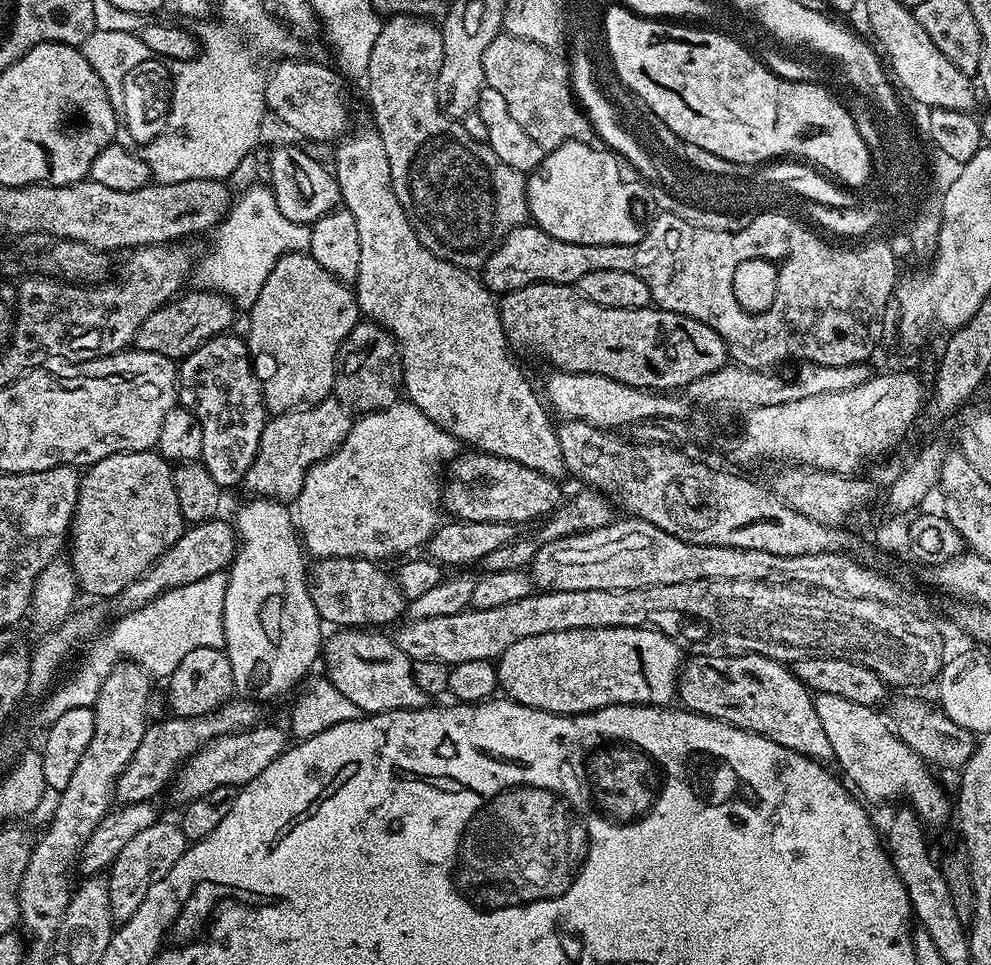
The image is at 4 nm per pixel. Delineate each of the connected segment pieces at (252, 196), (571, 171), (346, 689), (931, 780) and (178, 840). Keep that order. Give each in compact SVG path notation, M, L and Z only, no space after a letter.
M256 184L238 196L238 199L229 208L228 215L220 221L215 229L216 241L213 242L212 249L201 260L199 257L199 287L210 292L220 292L233 301L237 309L251 309L252 304L258 298L258 294L262 294L262 286L266 286L266 278L270 278L270 270L274 270L274 266L287 252L305 251L310 242L311 233L312 229L309 225L292 222L282 214L278 208L278 202L274 200L271 187L264 185L263 188L262 185Z
M566 142L545 155L536 169L527 177L528 215L537 228L542 229L559 240L578 242L579 244L636 244L644 237L645 225L637 224L632 216L632 203L636 198L632 186L626 180L620 180L612 186L612 176L616 175L622 164L616 153L607 147L586 146L582 142Z
M363 627L350 628L347 630L336 630L332 637L327 637L326 643L322 648L322 664L328 667L326 679L338 686L354 706L358 706L361 713L371 714L374 712L393 712L399 708L426 708L429 707L430 698L414 682L412 673L413 660L402 650L398 650L395 639L382 636L381 631L365 630Z
M819 694L815 702L822 730L826 730L826 738L830 738L832 760L840 763L839 771L865 801L873 800L876 804L884 804L887 800L906 801L907 807L913 808L928 826L942 823L947 816L949 819L950 796L936 781L937 773L928 761L910 750L910 746L894 734L889 721L885 717L883 720L876 708L846 702L846 698L838 698L838 694Z
M161 818L154 826L146 826L146 830L138 830L137 836L126 842L122 854L107 869L108 889L110 890L110 910L112 919L123 922L131 918L134 910L142 906L142 898L146 898L146 890L150 890L153 880L166 878L170 866L182 858L182 854L190 841L184 837L179 823L167 824L167 819Z

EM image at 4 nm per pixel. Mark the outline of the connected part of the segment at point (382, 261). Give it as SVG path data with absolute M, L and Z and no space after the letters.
M368 130L347 136L335 145L334 175L343 207L354 214L358 242L362 242L362 263L358 265L358 278L354 282L356 304L369 321L382 325L400 345L407 399L418 406L430 422L446 430L469 449L510 458L522 466L530 466L530 470L538 470L538 474L563 477L566 469L556 428L552 424L553 417L545 401L536 397L523 370L512 361L513 353L500 321L497 297L488 291L483 279L476 277L475 280L469 269L438 258L420 244L414 226L408 221L404 207L392 189L390 161L386 158L386 146L382 146L380 135Z

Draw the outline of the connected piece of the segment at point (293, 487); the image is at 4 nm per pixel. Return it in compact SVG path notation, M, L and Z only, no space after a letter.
M329 398L321 400L319 404L301 406L291 412L281 412L273 415L262 430L262 438L258 442L256 461L246 470L243 487L249 488L251 495L256 498L271 498L281 502L295 501L302 490L302 482L306 474L319 460L324 460L344 441L346 434L350 434L354 423L354 416L339 400Z

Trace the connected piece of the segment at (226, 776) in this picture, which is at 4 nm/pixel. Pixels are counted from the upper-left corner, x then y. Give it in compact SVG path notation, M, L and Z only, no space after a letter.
M257 723L243 731L235 731L203 744L192 756L176 769L170 781L172 800L177 806L188 804L194 798L202 798L202 794L210 794L210 790L218 790L218 786L243 786L249 784L274 758L283 754L286 747L284 732L272 724Z

